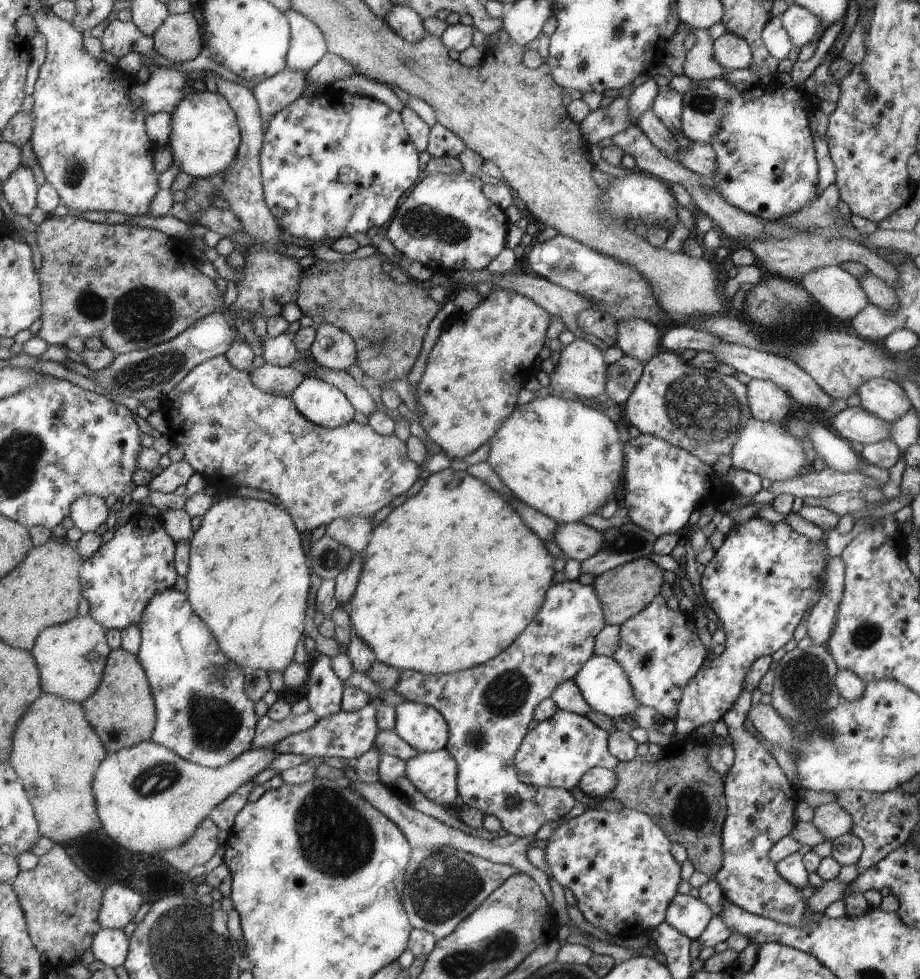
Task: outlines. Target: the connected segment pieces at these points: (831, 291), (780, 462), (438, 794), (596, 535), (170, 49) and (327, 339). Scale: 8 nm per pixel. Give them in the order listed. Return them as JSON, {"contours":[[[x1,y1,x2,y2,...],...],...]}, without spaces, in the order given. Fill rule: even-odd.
{"contours":[[[840,265,816,268,804,274,800,282,828,314,842,320,851,321,870,304,860,280]],[[750,417,738,434,740,434,738,442,734,444,734,450,730,452,732,468,753,472,773,482,793,479,794,476,804,476,807,462,802,443,797,437,790,436,783,425,762,422]],[[440,749,406,760,406,776,428,800,454,809,459,801,458,767,453,753]],[[583,522,558,524,554,532,554,541,562,550,564,558,573,558,584,562,604,548,602,531,598,531]],[[192,13,169,14,153,34,153,47,156,54,173,63,196,58,202,35]],[[319,324,317,328,317,336,314,339,313,346,309,348,313,359,326,368,337,371,345,371,351,365,356,365,356,344,354,339,348,332,341,327,333,324]]]}

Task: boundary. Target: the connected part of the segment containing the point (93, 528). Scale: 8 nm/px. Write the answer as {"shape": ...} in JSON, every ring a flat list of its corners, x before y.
{"shape":[[96,495,82,496,73,506,76,526,84,532,96,532,102,524,112,524,111,508,105,498]]}

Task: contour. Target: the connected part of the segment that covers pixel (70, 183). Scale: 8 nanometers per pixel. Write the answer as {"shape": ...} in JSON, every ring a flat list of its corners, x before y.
{"shape":[[53,7,42,8,33,17,38,30,47,37,47,59,41,67,33,94,37,127,31,141,47,181,56,186,65,205,72,211,124,212,132,217,148,215,150,204,160,190,160,174,154,168,154,144,148,138,144,122,150,114,176,110,185,96,182,91,188,83,185,73,156,65,141,83,137,76,128,76,118,65,108,64,90,54,86,50,88,35,78,30,74,23,60,18]]}

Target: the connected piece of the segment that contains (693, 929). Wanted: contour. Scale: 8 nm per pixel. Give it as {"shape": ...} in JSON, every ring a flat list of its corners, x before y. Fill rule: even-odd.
{"shape":[[678,893,670,903,666,921,694,940,706,930,713,915,713,909,702,899]]}

